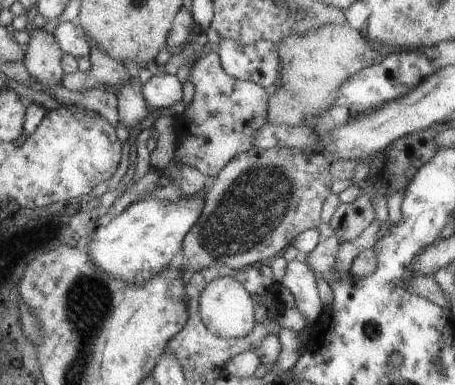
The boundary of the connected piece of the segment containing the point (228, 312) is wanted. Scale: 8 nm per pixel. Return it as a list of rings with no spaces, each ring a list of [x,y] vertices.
[[[232,277],[211,280],[199,296],[199,315],[205,327],[217,338],[239,339],[245,337],[256,324],[254,301],[249,292]]]

